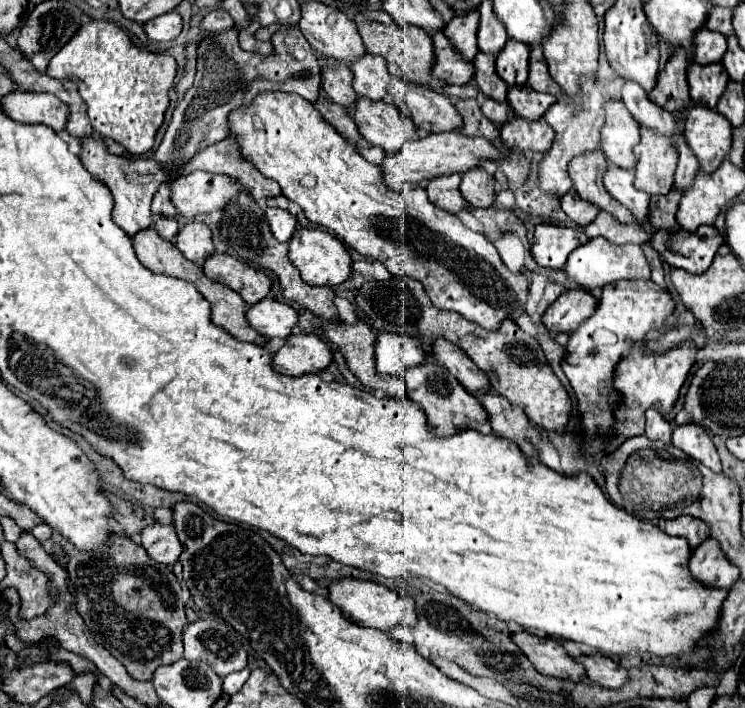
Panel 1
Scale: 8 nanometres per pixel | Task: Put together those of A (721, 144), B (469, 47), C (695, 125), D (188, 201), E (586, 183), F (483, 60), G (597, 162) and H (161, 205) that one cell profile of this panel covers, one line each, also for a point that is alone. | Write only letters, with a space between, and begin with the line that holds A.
A C
B
D
E G
F
H

